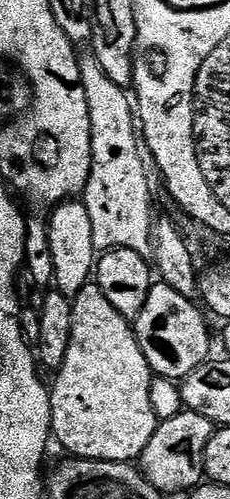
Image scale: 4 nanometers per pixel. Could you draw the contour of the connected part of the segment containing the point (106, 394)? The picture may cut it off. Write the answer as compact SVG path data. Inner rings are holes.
M88 283L73 298L73 335L65 363L50 386L51 431L75 459L134 462L153 439L157 418L149 403L153 376L135 338L132 322L105 299L97 283Z

